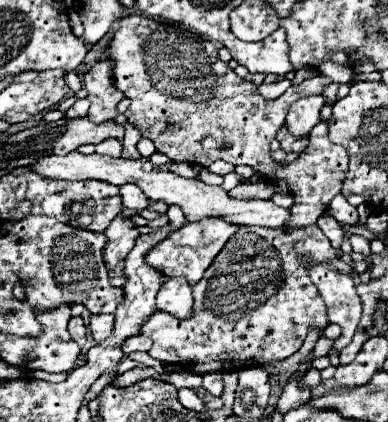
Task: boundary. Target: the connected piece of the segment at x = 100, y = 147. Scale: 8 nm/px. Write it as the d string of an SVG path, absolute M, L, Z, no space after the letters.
M106 139L96 145L96 153L100 155L110 155L110 157L120 157L122 153L122 143L118 139Z

